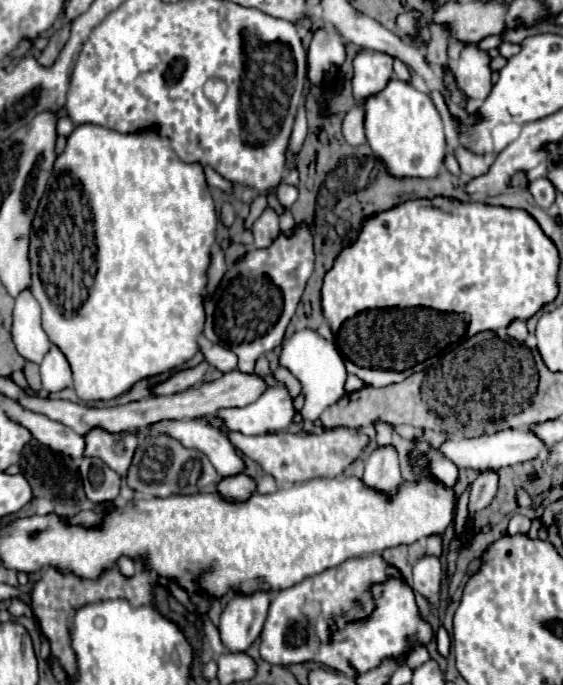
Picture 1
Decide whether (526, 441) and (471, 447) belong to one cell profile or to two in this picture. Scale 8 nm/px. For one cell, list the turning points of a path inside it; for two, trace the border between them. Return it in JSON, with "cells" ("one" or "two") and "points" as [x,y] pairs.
{"cells":"one","points":[[498,446]]}

